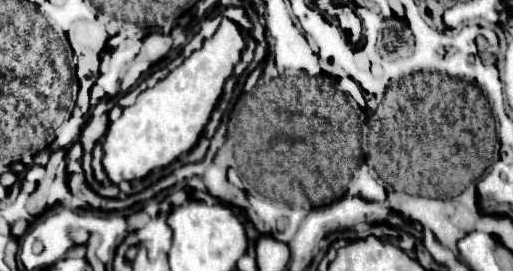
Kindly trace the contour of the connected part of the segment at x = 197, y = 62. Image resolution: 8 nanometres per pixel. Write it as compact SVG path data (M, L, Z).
M223 19L215 35L207 39L201 49L193 51L183 65L173 69L155 87L143 91L131 107L123 109L121 119L109 125L103 143L103 167L109 179L113 183L141 179L153 169L167 167L181 153L193 149L211 119L225 81L241 61L243 49L245 37L241 27L231 19Z

